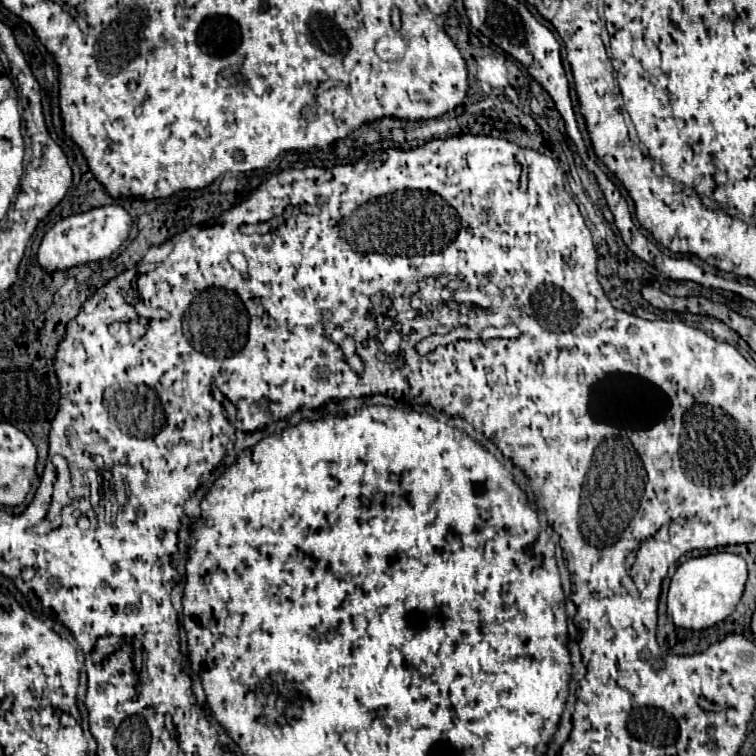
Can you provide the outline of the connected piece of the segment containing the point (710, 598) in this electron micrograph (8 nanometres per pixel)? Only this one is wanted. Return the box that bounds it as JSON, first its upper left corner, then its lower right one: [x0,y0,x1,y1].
[668,552,746,630]

